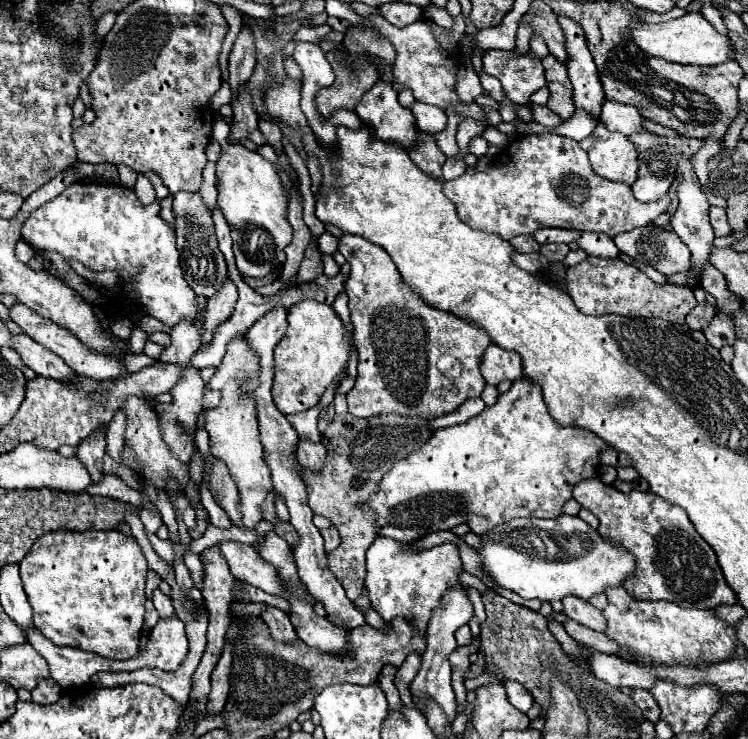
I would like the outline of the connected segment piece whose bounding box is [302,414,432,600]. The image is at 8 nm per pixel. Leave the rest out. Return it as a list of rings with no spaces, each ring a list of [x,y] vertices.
[[[352,414],[334,416],[322,434],[322,444],[328,450],[322,470],[304,468],[302,480],[308,490],[308,506],[314,514],[322,514],[332,520],[342,536],[342,544],[328,554],[328,566],[346,590],[346,596],[354,600],[364,588],[366,576],[366,550],[374,542],[374,520],[370,510],[358,510],[370,494],[376,492],[380,478],[392,468],[396,460],[406,458],[412,450],[418,450],[432,430],[426,428],[424,418],[404,418],[404,416],[372,416],[356,418]]]

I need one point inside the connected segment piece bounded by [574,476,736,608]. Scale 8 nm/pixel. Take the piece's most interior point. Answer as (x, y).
(673, 563)

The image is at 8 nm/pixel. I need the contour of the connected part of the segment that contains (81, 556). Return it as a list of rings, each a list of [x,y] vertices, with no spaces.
[[[50,532],[34,542],[20,566],[24,592],[34,610],[36,628],[54,644],[94,652],[104,658],[126,660],[138,652],[144,624],[144,584],[148,564],[142,548],[122,532]]]

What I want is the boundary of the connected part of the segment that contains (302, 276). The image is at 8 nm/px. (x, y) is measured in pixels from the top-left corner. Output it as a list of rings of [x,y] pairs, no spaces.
[[[310,240],[310,244],[304,252],[304,260],[300,264],[300,270],[296,274],[296,278],[298,278],[296,286],[304,284],[304,282],[312,282],[318,276],[322,276],[322,254],[318,250],[318,244],[314,240]]]

